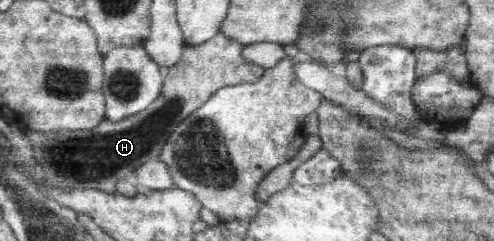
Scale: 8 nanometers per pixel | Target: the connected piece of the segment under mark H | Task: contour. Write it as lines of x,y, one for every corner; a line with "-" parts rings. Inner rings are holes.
222,31
200,45
185,44
178,63
168,68
160,95
144,111
122,121
112,123
104,118
96,127
86,131
25,132
25,137
31,143
36,162
43,169
47,183
59,189
95,189
104,192
116,192
116,182
120,179
136,183
136,168
145,161
158,158
162,146
174,131
175,126
184,121
193,111
202,107
215,91
232,84
256,83
260,79
265,69
246,62
242,56
243,47
242,43
230,39

